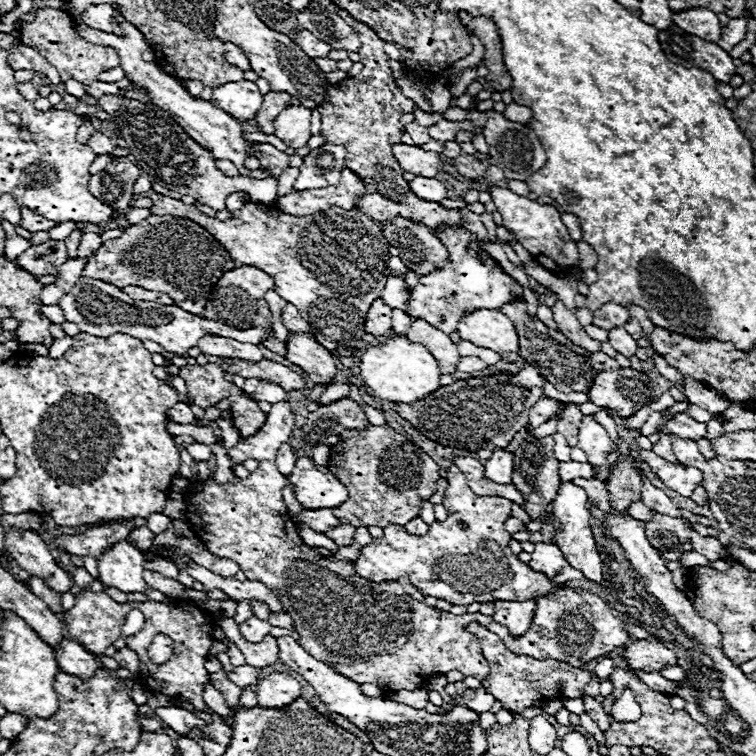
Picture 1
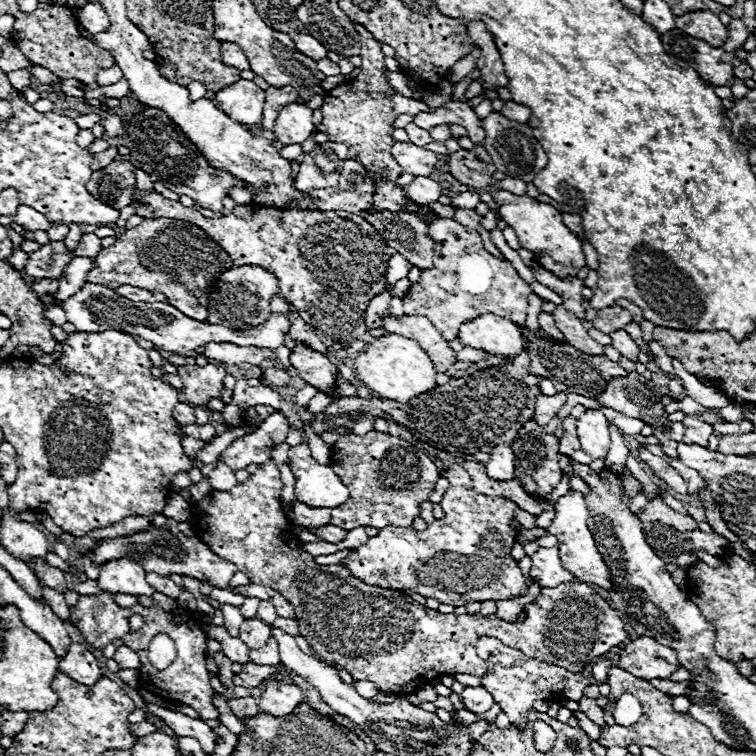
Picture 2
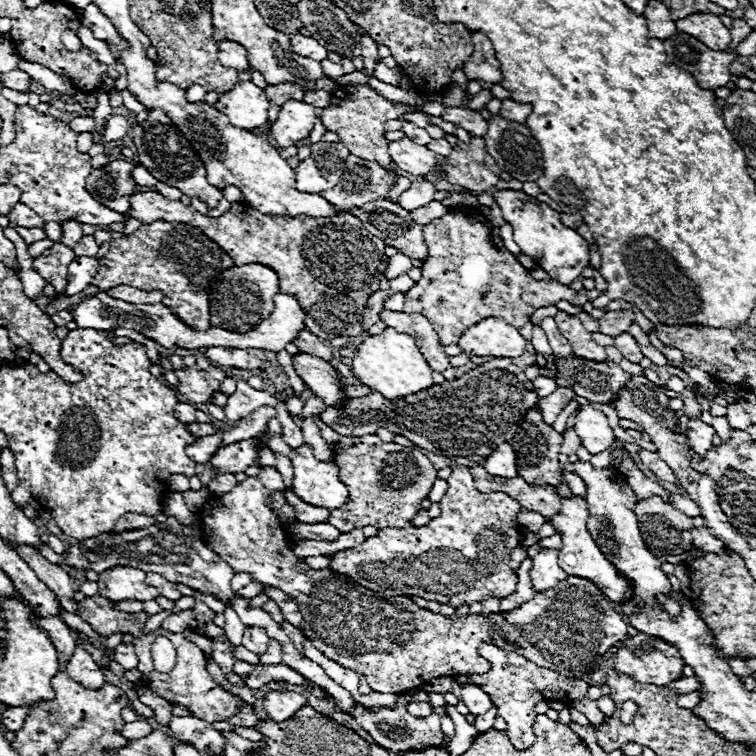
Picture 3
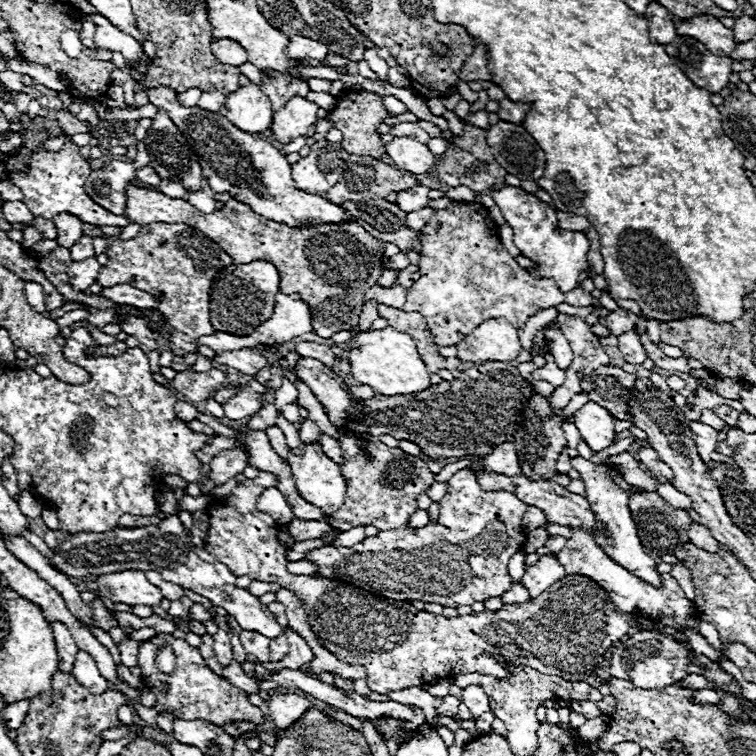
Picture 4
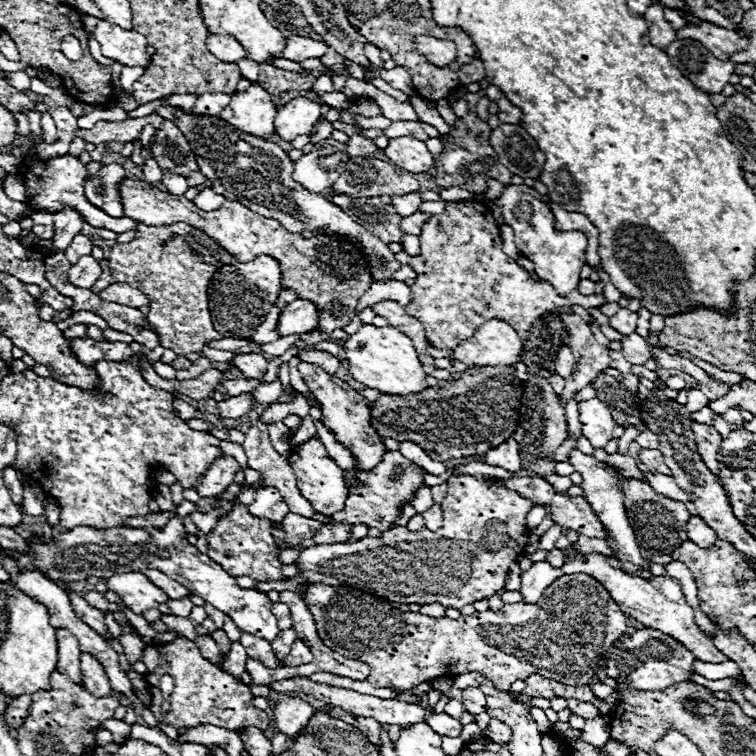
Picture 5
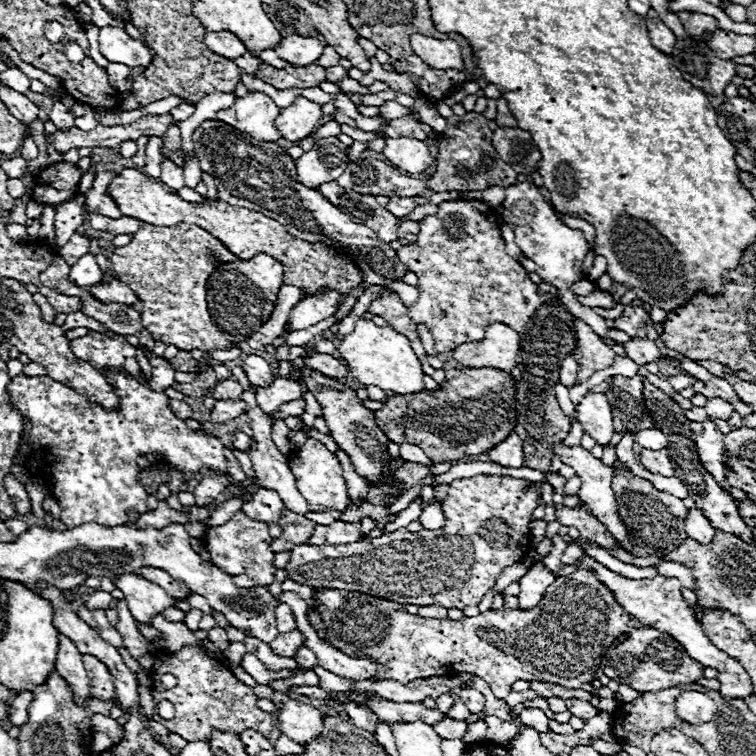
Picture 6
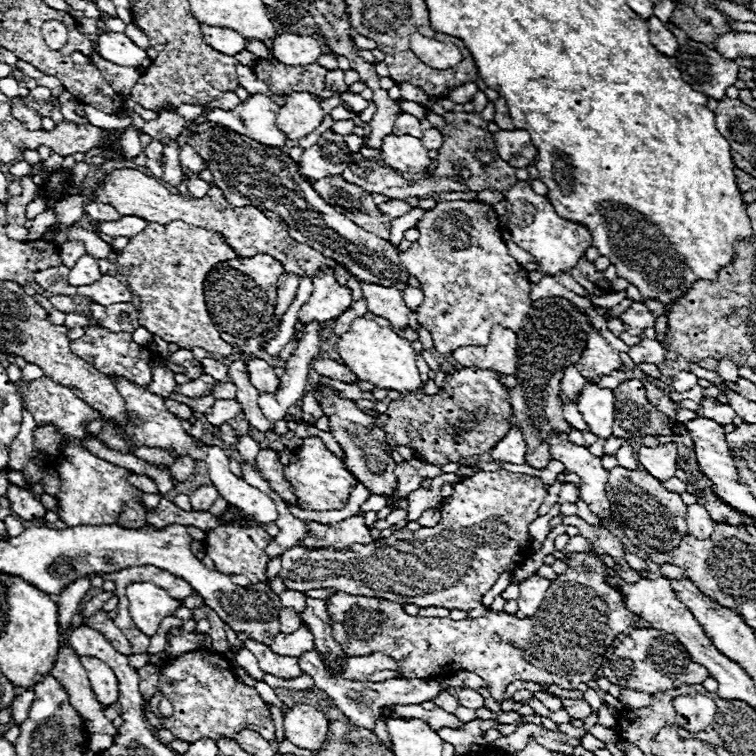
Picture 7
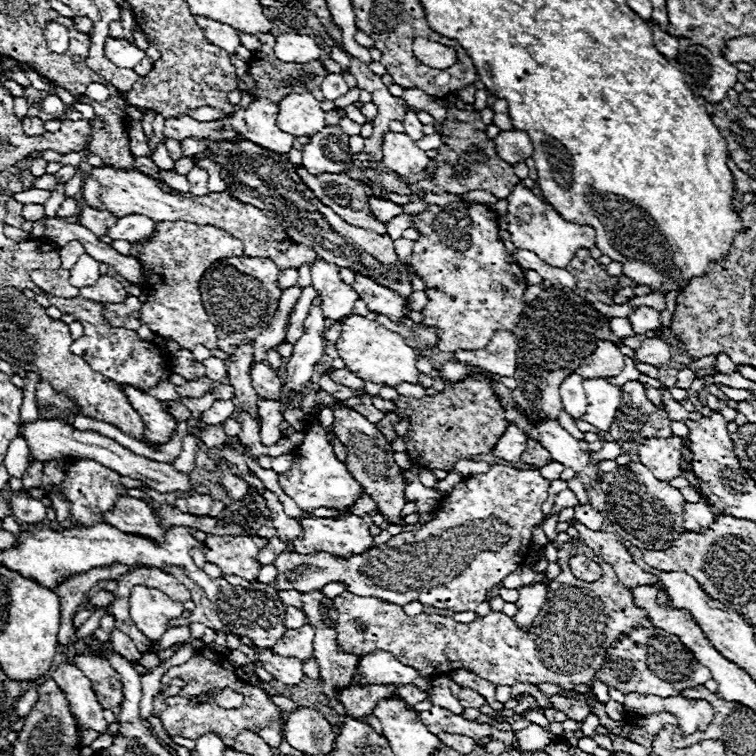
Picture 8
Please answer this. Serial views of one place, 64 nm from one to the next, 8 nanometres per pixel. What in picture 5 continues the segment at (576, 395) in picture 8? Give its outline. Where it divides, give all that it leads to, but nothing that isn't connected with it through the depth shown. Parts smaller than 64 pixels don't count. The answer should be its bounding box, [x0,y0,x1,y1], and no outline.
[556,344,574,378]

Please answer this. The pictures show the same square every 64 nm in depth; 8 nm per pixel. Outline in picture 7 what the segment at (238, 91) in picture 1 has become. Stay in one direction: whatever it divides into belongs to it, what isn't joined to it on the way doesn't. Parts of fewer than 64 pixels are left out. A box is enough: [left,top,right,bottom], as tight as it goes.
[208,94,288,148]

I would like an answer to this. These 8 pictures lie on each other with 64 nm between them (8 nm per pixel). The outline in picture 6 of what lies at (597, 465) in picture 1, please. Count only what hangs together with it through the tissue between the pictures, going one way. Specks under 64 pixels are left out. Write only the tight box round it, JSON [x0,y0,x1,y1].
[578,392,614,444]

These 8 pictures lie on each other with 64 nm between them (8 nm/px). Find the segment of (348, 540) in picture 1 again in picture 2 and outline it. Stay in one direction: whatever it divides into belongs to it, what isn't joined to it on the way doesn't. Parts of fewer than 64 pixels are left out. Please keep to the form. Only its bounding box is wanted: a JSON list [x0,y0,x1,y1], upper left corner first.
[310,524,348,544]

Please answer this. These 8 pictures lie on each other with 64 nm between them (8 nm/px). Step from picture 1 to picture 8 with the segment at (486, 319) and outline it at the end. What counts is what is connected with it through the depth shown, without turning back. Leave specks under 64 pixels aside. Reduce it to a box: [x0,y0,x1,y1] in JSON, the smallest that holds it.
[454,330,516,376]

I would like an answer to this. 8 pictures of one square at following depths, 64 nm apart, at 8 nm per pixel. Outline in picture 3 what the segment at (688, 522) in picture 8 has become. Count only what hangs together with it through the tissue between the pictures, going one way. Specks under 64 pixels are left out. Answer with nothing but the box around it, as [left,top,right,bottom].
[690,528,726,552]

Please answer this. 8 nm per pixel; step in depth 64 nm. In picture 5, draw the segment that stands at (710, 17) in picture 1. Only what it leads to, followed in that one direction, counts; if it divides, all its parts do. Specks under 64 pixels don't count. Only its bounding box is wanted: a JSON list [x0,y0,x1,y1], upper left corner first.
[676,20,748,60]

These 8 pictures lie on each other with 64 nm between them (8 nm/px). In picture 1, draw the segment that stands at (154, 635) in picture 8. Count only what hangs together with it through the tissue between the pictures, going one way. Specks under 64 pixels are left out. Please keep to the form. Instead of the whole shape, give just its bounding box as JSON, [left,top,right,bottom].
[98,540,148,592]

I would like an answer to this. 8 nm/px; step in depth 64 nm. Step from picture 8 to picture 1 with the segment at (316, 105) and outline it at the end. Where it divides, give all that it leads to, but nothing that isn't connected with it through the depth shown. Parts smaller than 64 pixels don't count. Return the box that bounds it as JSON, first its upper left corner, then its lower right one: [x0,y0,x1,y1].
[276,106,310,148]

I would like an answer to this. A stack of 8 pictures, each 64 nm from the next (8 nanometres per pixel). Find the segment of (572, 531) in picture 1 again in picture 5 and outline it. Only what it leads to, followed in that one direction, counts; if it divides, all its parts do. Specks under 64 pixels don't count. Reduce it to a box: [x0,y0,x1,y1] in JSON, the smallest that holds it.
[562,550,726,662]

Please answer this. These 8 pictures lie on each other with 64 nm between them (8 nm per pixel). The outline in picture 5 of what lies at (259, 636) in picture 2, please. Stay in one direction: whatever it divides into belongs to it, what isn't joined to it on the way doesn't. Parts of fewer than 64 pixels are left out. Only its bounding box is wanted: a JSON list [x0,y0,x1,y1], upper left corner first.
[240,632,278,668]

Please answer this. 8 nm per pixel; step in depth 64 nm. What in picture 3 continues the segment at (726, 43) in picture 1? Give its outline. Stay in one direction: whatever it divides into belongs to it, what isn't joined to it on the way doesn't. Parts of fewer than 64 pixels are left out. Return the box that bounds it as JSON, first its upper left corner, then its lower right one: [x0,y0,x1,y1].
[730,20,752,50]

